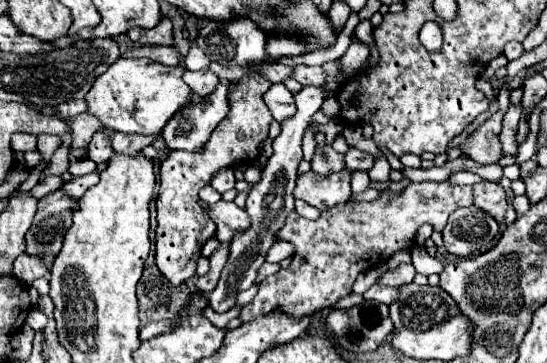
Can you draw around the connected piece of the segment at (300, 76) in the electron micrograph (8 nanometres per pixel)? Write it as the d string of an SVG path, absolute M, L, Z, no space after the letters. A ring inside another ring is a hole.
M295 65L291 77L301 85L323 85L325 81L325 73L321 67L307 67L307 65Z

